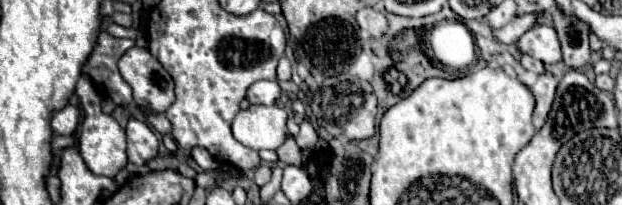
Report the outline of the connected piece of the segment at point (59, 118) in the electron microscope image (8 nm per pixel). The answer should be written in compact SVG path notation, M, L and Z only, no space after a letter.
M66 106L64 110L58 110L54 112L54 118L52 118L52 128L54 128L54 134L62 134L62 136L72 136L76 132L76 114L78 108L76 106Z

